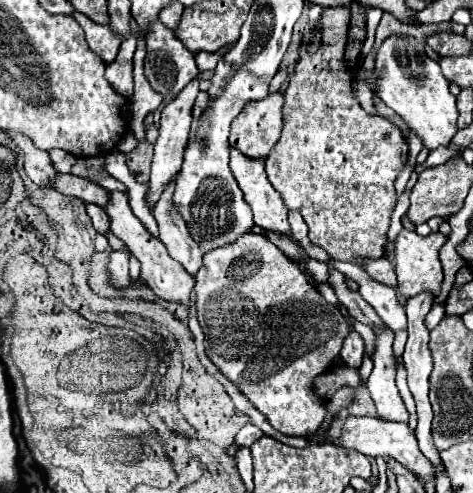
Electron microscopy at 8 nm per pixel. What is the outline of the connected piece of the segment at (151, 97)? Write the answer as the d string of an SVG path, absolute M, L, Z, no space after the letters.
M134 18L131 19L130 26L131 35L138 39L136 53L134 53L134 83L136 83L136 89L134 89L134 95L132 95L132 101L130 101L130 127L132 127L134 135L138 139L142 139L140 137L140 119L146 117L142 111L156 111L164 97L160 93L152 91L152 87L146 81L146 75L144 75L146 40Z

